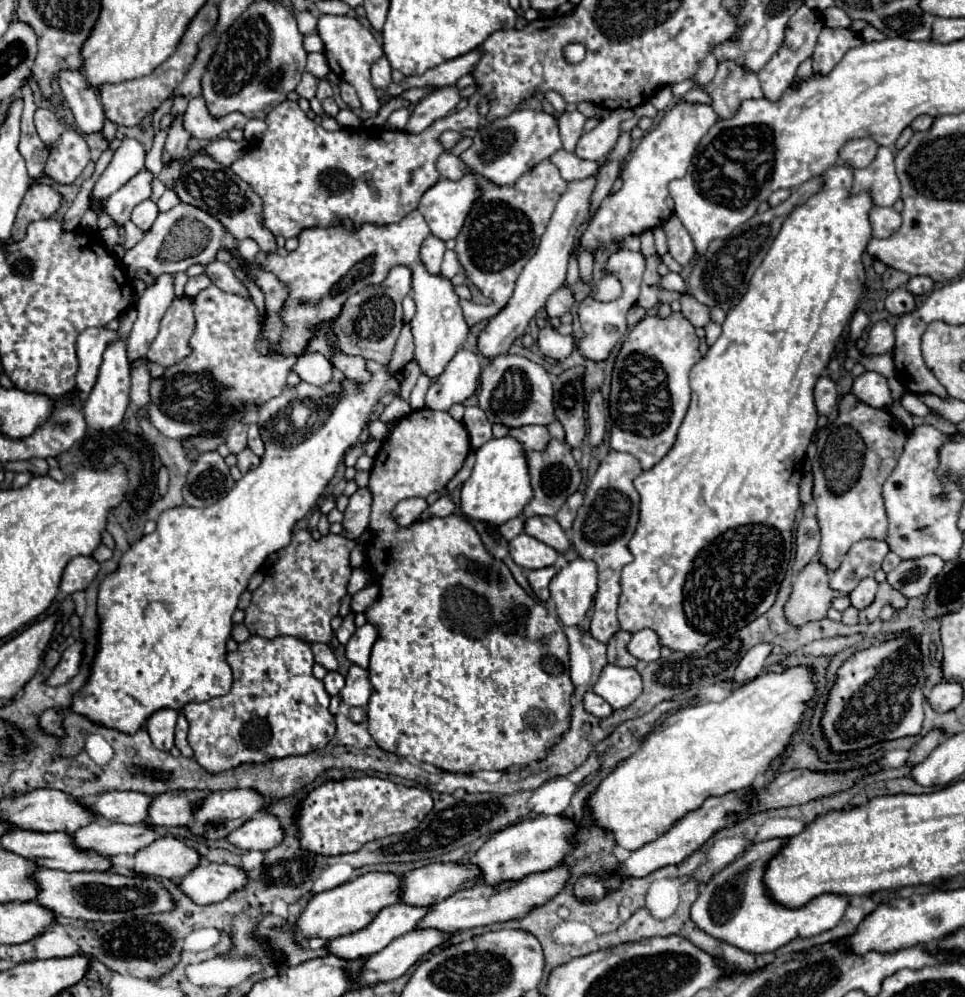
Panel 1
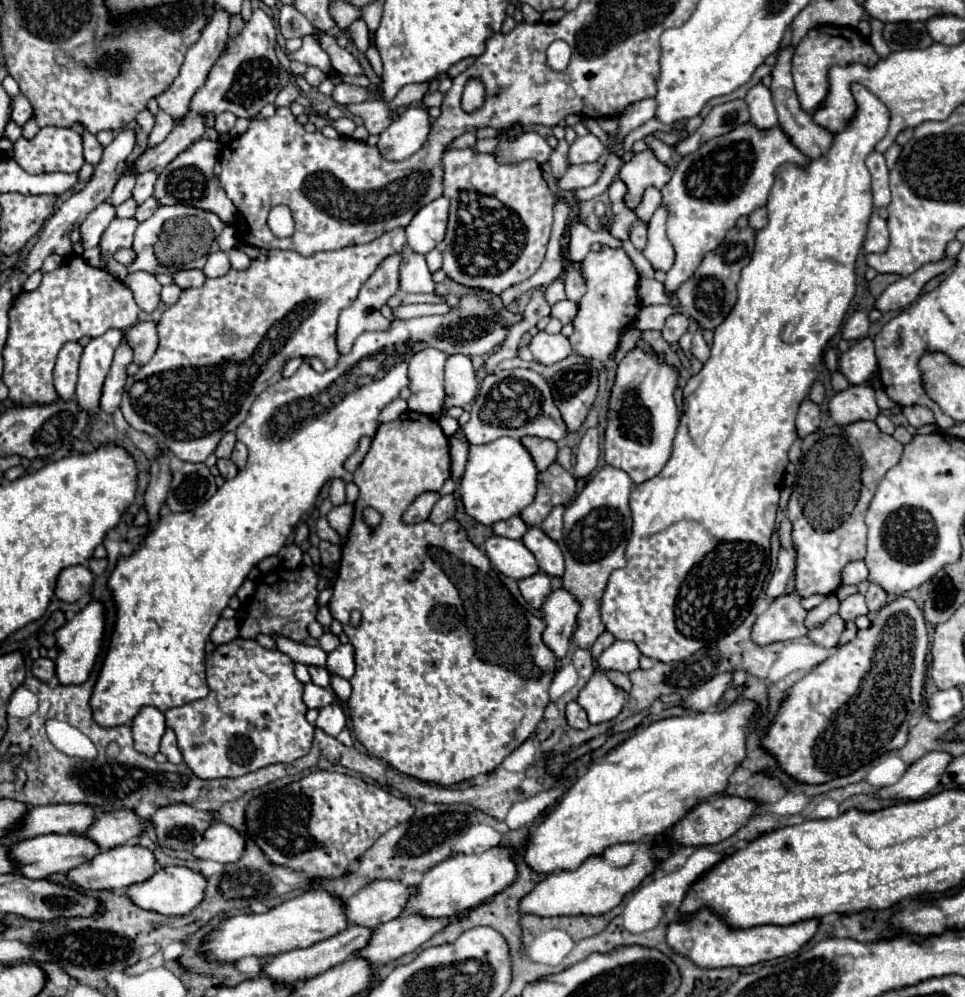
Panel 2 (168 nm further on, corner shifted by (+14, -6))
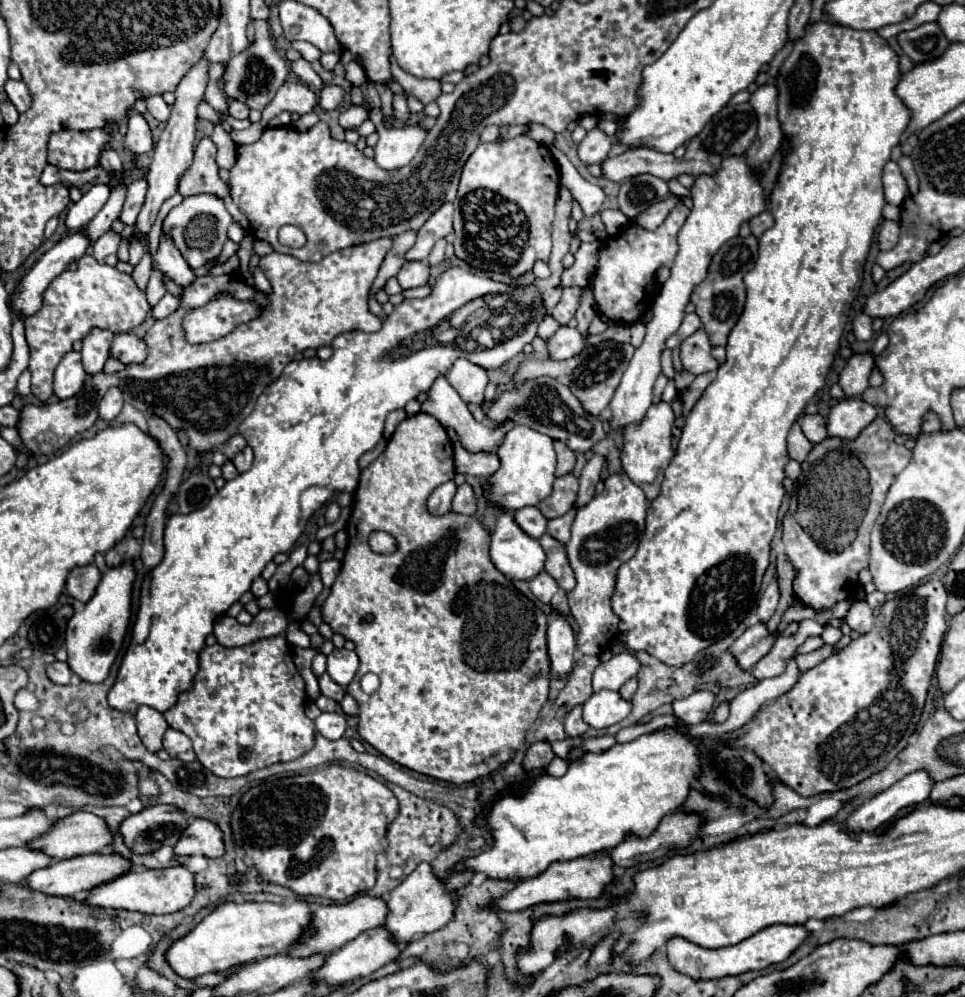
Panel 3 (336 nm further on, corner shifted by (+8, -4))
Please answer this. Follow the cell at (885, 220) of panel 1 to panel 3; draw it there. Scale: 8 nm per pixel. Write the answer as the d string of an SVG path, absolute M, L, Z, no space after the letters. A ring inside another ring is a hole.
M885 219L883 225L881 225L881 229L879 229L879 237L877 237L879 249L883 249L883 251L893 249L897 245L897 241L899 241L899 233L901 233L899 221L887 221Z

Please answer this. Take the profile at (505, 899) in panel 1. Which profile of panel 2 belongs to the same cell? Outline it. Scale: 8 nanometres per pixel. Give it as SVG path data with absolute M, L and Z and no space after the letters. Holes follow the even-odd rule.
M403 913L401 917L379 925L373 931L369 945L357 955L367 957L373 965L383 965L415 951L449 923L453 923L453 919L417 919L417 915Z

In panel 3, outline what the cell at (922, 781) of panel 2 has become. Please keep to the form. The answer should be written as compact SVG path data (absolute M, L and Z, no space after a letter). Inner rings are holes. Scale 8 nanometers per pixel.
M915 771L883 793L877 793L875 797L861 803L859 809L855 809L843 823L855 833L875 833L881 825L893 821L901 809L927 801L931 787L933 781L929 779L927 771Z

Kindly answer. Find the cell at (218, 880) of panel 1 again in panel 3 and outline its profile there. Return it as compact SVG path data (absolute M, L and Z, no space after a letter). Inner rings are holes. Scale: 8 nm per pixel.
M175 865L167 869L129 869L127 873L115 877L113 881L107 881L91 889L83 903L101 909L127 909L149 915L165 915L187 907L193 897L195 897L193 873L189 873L189 869L183 865Z

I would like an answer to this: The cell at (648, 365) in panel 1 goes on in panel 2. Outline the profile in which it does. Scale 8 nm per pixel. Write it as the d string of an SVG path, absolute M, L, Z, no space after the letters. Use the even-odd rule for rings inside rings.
M633 347L617 367L609 399L603 451L605 461L623 469L633 483L643 483L645 479L655 477L671 455L671 443L679 423L679 411L675 405L679 375L679 369L661 361L659 353L643 351L641 347Z

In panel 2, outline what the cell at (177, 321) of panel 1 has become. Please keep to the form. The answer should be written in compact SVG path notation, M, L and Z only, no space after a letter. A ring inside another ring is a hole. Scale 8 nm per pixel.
M145 321L145 323L137 323L131 329L125 331L131 347L133 347L133 361L137 365L145 365L149 363L149 359L155 355L157 351L157 323L155 321Z

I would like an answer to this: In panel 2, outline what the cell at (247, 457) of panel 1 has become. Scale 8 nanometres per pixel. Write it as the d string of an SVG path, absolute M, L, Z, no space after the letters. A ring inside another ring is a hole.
M217 459L217 467L225 479L233 479L237 475L237 467L231 459Z

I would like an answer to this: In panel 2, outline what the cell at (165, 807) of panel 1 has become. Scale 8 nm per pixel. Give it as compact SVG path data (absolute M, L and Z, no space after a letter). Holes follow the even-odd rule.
M125 809L101 813L85 835L91 837L101 849L113 849L125 845L127 839L141 835L149 827L149 817L141 817L135 809Z

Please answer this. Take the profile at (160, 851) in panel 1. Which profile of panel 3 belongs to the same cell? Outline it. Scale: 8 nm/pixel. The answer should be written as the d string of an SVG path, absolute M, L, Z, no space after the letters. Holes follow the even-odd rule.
M93 853L93 855L79 855L79 857L73 857L73 859L67 859L67 861L51 861L51 865L47 865L43 869L35 869L35 873L27 875L23 879L23 883L31 891L41 891L41 893L55 895L55 897L79 899L85 893L89 893L93 887L115 879L119 873L125 873L127 869L129 869L129 861L125 861L121 855Z

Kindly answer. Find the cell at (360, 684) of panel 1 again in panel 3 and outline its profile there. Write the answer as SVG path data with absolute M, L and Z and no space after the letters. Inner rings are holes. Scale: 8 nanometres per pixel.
M321 713L315 719L315 731L331 741L341 739L345 729L347 729L347 723L345 723L345 717L341 713Z

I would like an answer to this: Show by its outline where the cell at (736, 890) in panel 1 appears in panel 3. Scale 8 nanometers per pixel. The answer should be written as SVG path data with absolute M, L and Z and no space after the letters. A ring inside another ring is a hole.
M771 925L731 947L721 947L721 949L709 951L705 947L697 947L695 943L691 943L683 937L669 939L665 947L667 947L667 959L675 971L679 971L695 981L701 981L701 979L707 981L707 979L721 979L727 975L741 975L747 971L765 969L773 963L781 963L803 943L805 937L807 937L807 929L803 925Z

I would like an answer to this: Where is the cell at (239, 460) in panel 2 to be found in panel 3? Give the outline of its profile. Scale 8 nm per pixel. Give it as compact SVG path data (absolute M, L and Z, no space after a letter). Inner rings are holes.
M245 447L241 453L237 453L237 455L233 457L233 465L237 467L239 473L251 469L251 463L253 463L253 449L251 449L251 447Z

